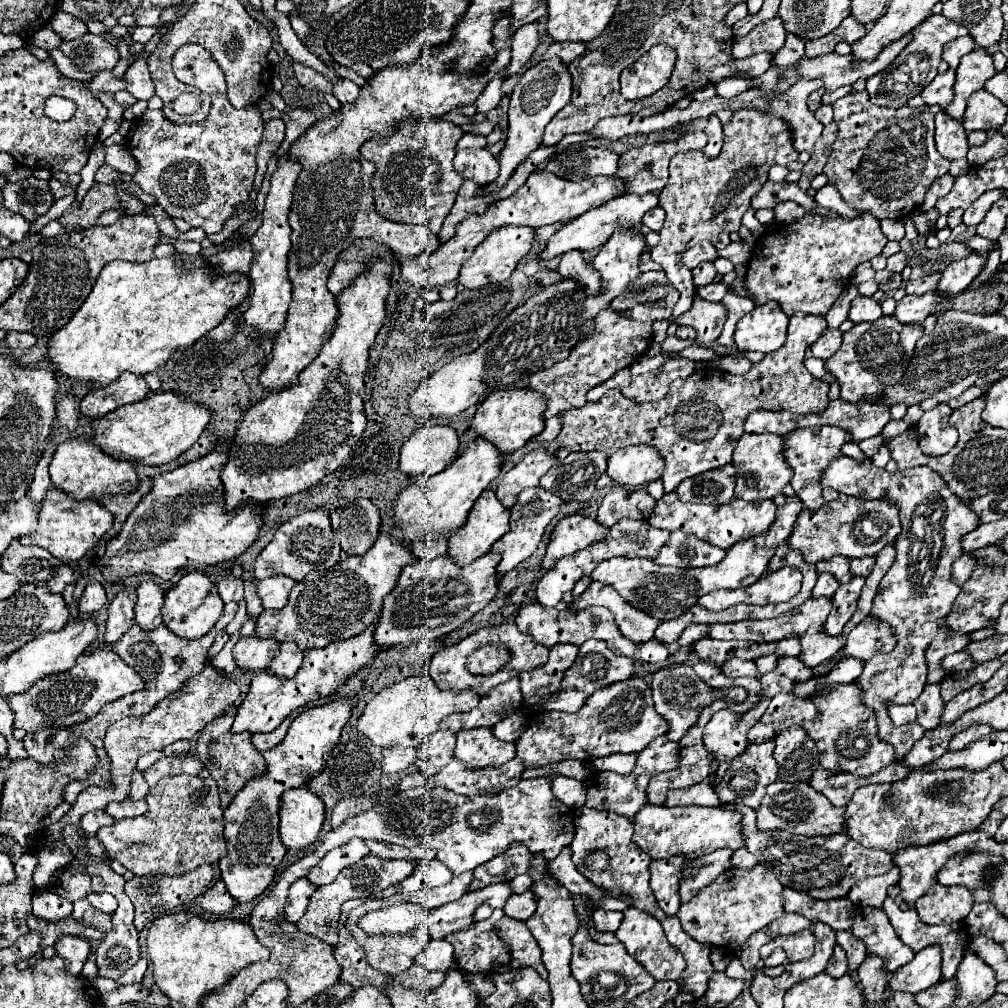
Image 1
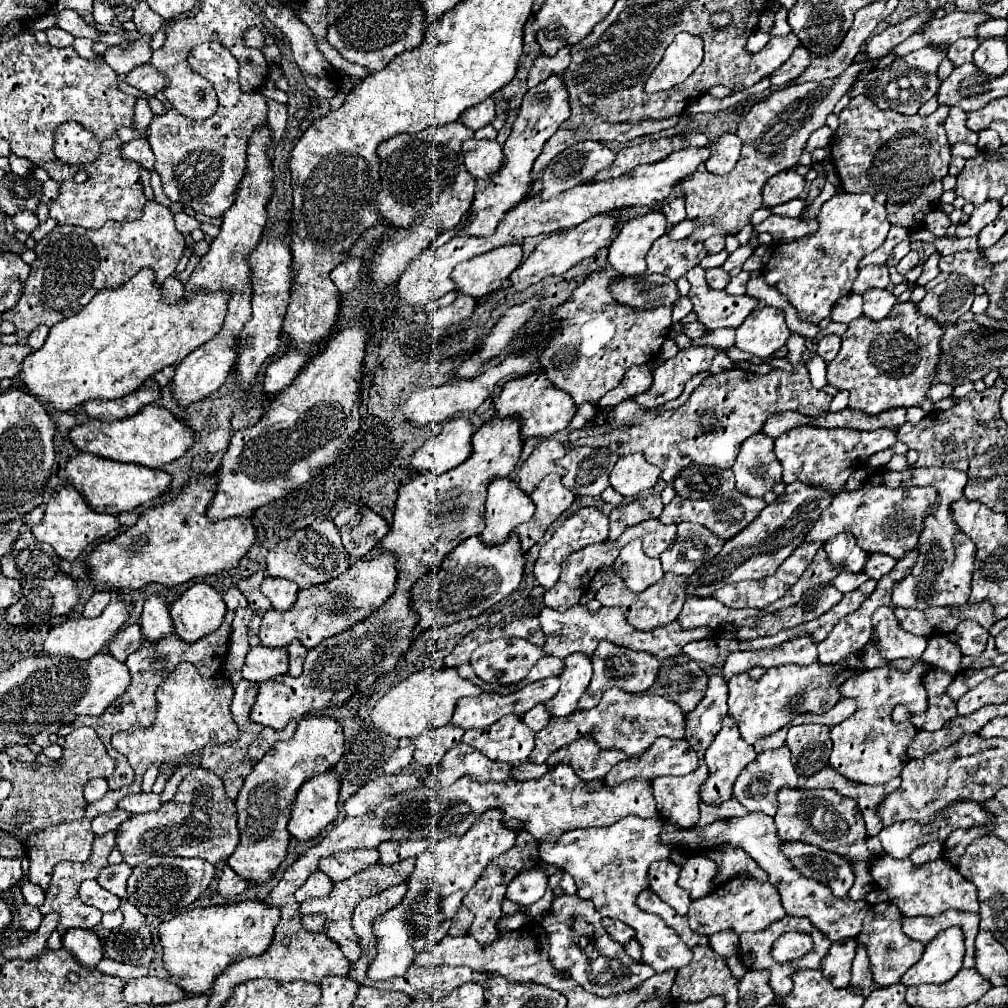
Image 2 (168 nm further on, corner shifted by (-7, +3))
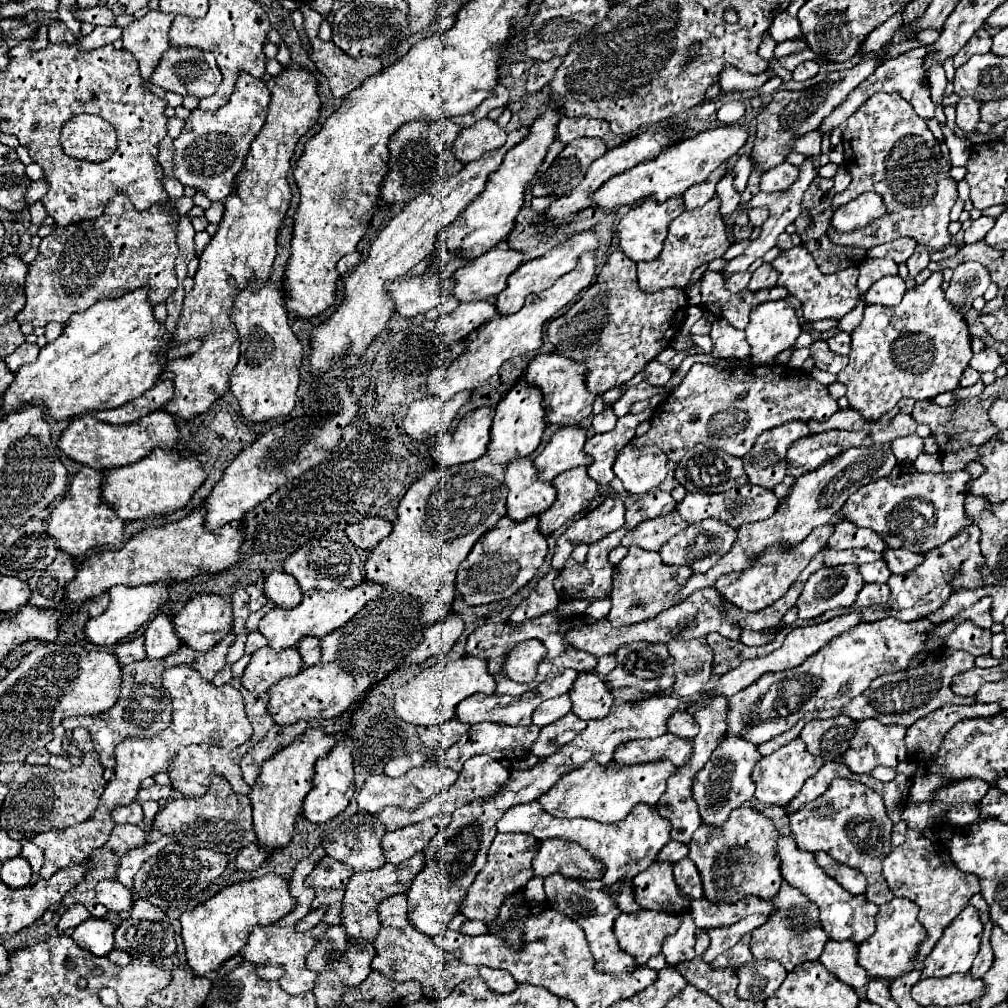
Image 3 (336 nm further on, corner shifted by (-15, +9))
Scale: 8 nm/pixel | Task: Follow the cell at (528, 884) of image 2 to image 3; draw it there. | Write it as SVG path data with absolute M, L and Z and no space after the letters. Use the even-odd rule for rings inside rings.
M547 839L541 843L539 853L533 859L533 875L547 879L547 875L553 873L561 873L563 877L571 879L599 879L603 865L577 843Z

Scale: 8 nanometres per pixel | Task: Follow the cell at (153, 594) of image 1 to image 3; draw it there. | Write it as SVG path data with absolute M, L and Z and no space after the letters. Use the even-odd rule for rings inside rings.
M159 613L155 619L147 623L147 629L145 629L147 659L159 659L159 657L171 655L179 645L181 645L181 639L175 633L173 621L167 613Z

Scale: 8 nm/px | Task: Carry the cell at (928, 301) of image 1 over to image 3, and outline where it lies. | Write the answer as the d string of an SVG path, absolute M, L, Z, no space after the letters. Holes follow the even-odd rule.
M963 263L953 271L953 279L949 283L949 289L945 291L945 299L961 309L973 303L977 297L983 297L989 283L989 273L981 263Z

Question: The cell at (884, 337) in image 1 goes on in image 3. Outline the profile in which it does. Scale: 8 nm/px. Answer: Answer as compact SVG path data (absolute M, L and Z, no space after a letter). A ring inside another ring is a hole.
M937 271L923 285L909 289L899 305L865 307L863 321L851 333L853 341L851 341L849 365L837 375L837 381L841 381L847 387L849 407L857 409L865 419L883 417L897 405L901 397L933 399L935 395L953 391L959 385L959 377L969 365L969 359L973 357L971 339L963 315L949 301L945 301L945 293L941 291L941 281L943 275Z

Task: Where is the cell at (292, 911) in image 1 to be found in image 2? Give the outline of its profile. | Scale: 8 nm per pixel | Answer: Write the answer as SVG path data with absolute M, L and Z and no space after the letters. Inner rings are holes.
M315 871L313 875L309 875L309 879L303 883L303 887L297 891L297 901L327 897L331 893L331 889L333 889L333 881L325 873Z

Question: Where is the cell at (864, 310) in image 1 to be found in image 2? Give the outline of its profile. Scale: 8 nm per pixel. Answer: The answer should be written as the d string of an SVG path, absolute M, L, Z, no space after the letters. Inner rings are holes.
M869 289L863 293L863 315L869 319L885 319L895 305L895 295L889 293L887 289Z

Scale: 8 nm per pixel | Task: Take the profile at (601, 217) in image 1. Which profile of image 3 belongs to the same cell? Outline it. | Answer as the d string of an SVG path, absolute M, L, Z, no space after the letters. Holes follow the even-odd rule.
M581 231L581 233L573 233L571 237L565 239L565 243L553 247L551 251L547 251L545 255L537 257L537 259L531 259L527 263L521 263L513 273L511 277L507 279L507 289L501 291L497 295L497 311L503 313L503 315L509 315L509 313L515 313L519 311L519 307L525 303L527 295L533 295L537 291L543 291L547 287L551 287L561 275L569 273L571 269L577 267L579 263L579 255L585 253L585 251L595 251L599 247L599 237L595 235L595 231Z

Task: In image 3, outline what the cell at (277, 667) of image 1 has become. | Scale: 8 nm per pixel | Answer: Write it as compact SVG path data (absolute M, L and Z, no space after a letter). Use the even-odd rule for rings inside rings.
M303 637L297 643L297 651L301 653L301 659L305 665L315 665L321 659L319 651L319 639L317 637Z

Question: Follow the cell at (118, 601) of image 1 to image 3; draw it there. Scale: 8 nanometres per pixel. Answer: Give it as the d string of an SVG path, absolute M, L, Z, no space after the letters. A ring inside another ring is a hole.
M135 637L131 639L129 643L117 643L115 647L115 655L121 663L121 667L125 667L127 663L133 663L133 661L141 661L145 657L145 645L143 645L143 637Z

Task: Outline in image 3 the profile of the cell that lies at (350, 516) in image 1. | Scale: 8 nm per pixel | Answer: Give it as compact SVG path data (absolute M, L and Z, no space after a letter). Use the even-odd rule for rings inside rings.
M367 517L359 523L353 523L345 529L349 541L363 549L363 551L371 551L383 537L387 537L391 533L393 525L387 519L379 519L379 517Z

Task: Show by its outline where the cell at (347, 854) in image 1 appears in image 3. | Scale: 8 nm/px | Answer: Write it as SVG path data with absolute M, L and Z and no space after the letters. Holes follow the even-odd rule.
M359 811L351 819L347 819L341 827L359 827L357 833L343 833L335 829L323 839L323 847L329 857L339 863L349 865L353 871L373 871L383 867L385 855L381 849L381 837L385 829L379 823L371 823L369 815Z

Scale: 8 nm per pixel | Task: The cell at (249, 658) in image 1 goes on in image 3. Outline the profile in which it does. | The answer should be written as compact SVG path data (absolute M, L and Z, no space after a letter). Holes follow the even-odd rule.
M261 647L251 655L251 661L241 681L253 695L261 695L269 691L269 687L279 679L287 675L297 675L299 671L301 671L301 657L295 647L283 651Z

